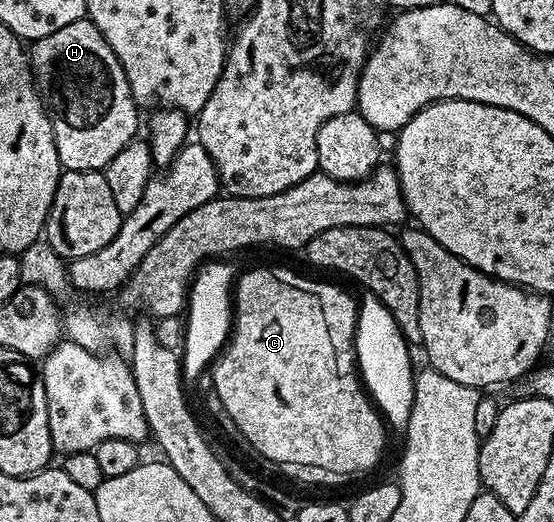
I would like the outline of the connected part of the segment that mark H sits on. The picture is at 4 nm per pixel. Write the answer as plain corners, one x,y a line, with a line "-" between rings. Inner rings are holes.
81,19
74,23
66,23
66,27
58,27
54,35
46,35
31,42
30,68
36,88
40,90
40,98
44,100
44,108
48,110
61,170
103,171
110,159
114,159
114,155
118,155
118,151
122,151
122,147
126,147
137,136
138,106
132,98
126,71
122,71
118,55
110,51
110,43
102,39
102,31
98,31
98,27
94,27
92,21

